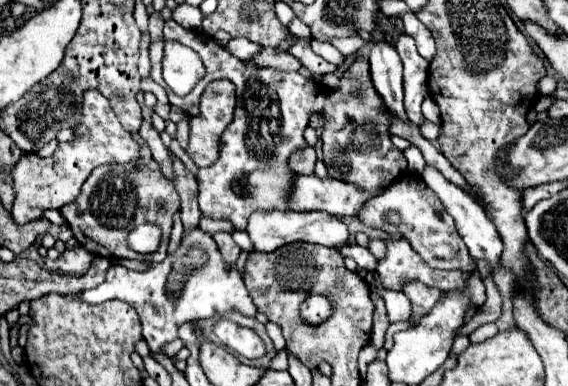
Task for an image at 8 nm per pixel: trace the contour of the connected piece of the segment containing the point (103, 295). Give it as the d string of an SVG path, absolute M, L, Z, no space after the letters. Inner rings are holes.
M196 227L189 234L183 234L182 241L184 243L180 245L180 249L174 255L168 255L162 263L154 263L148 271L138 273L138 271L130 271L122 265L114 265L108 271L108 277L102 285L98 285L96 289L80 291L80 293L70 295L70 297L74 297L76 301L90 303L90 305L98 305L98 303L104 303L104 301L110 301L110 299L126 301L128 305L132 305L138 311L140 321L142 321L142 337L146 339L150 351L154 351L154 353L164 353L164 345L168 345L170 341L178 338L180 323L198 318L216 317L216 315L230 313L230 311L238 311L244 317L254 317L256 315L256 305L252 303L238 269L236 267L226 267L222 263L220 251L218 251L213 237ZM191 247L202 248L207 255L207 263L188 274L188 279L184 281L184 289L182 289L178 299L168 301L168 295L166 295L166 289L164 289L164 285L168 281L168 273L172 273L174 261L185 256Z

